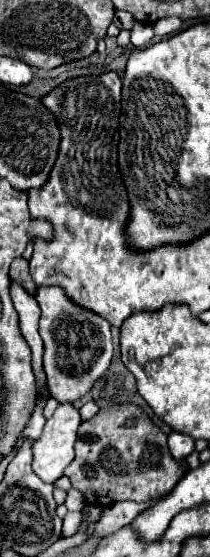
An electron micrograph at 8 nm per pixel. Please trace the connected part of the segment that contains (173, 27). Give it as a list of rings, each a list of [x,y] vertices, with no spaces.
[[[173,16],[173,18],[161,18],[161,20],[157,20],[153,28],[155,28],[155,36],[157,38],[167,38],[167,36],[179,32],[181,26],[183,26],[183,20]]]

